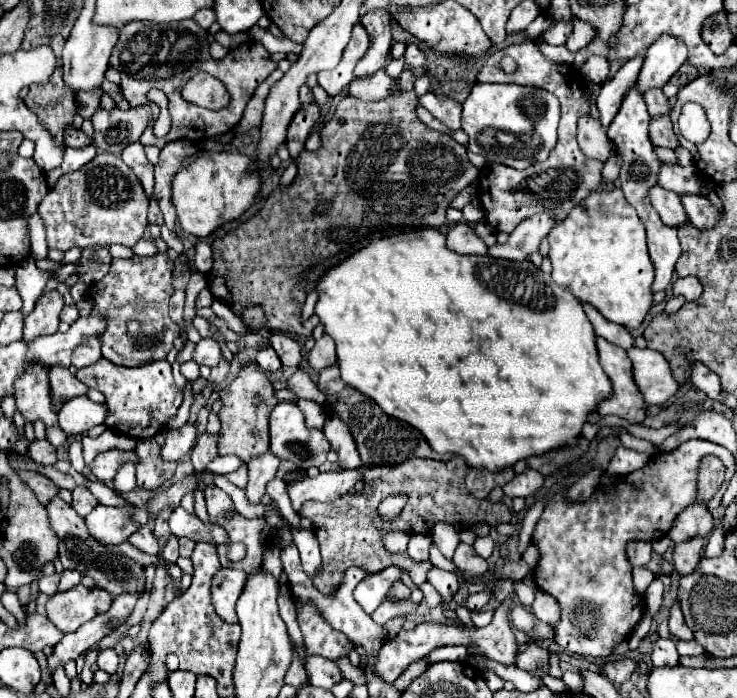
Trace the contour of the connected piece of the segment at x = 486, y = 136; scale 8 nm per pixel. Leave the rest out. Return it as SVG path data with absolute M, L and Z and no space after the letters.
M475 83L463 101L461 127L469 135L467 149L483 155L489 163L527 169L537 161L545 161L557 143L557 125L559 101L541 87Z

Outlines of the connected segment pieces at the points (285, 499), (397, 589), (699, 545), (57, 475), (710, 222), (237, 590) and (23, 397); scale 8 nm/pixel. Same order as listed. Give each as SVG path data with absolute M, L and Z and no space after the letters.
M273 479L273 481L269 481L269 485L267 485L267 493L271 495L273 501L277 501L277 505L281 507L283 517L285 517L293 527L301 529L301 517L299 517L299 515L293 511L293 507L291 507L291 499L289 499L289 495L287 495L287 483L285 483L283 479Z
M397 579L397 581L389 587L389 591L387 591L387 599L393 599L393 601L409 599L409 595L411 595L411 589L409 589L401 579Z
M695 537L693 541L685 541L681 545L675 545L673 549L673 567L683 577L695 571L703 555L703 539Z
M45 467L45 469L41 469L39 473L47 475L57 487L63 487L63 489L69 489L69 491L75 489L75 481L71 479L71 475L65 475L65 473L61 473L61 471L53 469L53 467Z
M681 195L681 203L695 227L713 227L721 215L721 209L711 205L711 201L701 195Z
M221 567L213 581L211 601L217 615L225 623L237 623L235 603L237 603L237 597L241 595L243 583L245 583L245 571L231 569L231 567Z
M33 369L33 373L25 373L21 381L17 381L15 389L15 407L23 415L27 423L35 423L43 419L47 425L47 439L55 447L63 445L67 435L59 429L57 415L53 413L51 401L49 401L49 379L47 369Z

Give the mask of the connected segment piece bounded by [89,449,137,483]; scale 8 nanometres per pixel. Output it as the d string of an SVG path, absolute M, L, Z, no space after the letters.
M109 449L109 451L99 453L99 455L93 459L93 463L89 465L89 469L91 469L91 473L93 473L99 481L107 483L107 481L113 481L119 465L125 463L125 461L137 461L137 459L135 459L135 453L133 453L133 451L121 451L121 449Z

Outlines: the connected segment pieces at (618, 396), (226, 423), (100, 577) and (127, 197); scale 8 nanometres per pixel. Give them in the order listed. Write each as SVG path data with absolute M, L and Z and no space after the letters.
M597 337L597 351L599 351L599 363L613 387L613 393L597 403L597 413L617 415L627 419L629 423L643 423L647 403L641 399L637 387L633 385L631 361L625 349Z
M253 363L243 367L223 391L221 391L223 407L219 411L221 419L221 441L219 441L219 453L221 455L235 455L243 463L249 463L251 459L263 455L269 449L269 413L273 405L277 405L277 399L273 395L273 387L265 373L257 371Z
M53 497L47 505L47 513L49 513L51 529L59 537L59 559L65 569L87 571L87 575L97 581L97 587L109 591L111 595L117 595L123 591L129 591L129 593L141 591L143 593L143 589L145 589L143 567L129 557L107 555L105 547L97 545L97 541L93 541L93 537L89 537L89 533L85 529L85 521L77 513L73 513L73 507L69 503L65 503L61 497Z
M99 153L89 165L61 175L57 185L39 205L39 215L47 231L49 249L69 251L71 247L107 247L119 243L135 245L147 227L149 201L135 173L111 153Z

